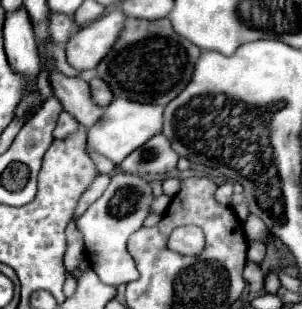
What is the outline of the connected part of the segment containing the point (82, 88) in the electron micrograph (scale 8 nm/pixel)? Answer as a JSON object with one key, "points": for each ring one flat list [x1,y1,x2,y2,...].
{"points":[[50,70,50,80,54,86,54,94,62,102,64,110,70,112,80,124,84,124,86,128,92,128,102,118,104,108,94,104,88,82,68,78,56,70]]}

